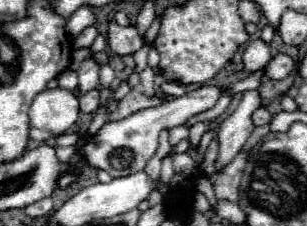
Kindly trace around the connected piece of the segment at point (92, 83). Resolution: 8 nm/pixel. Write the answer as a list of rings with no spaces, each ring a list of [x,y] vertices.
[[[87,58],[79,68],[79,92],[85,94],[93,90],[99,82],[99,64],[95,64],[91,58]]]

